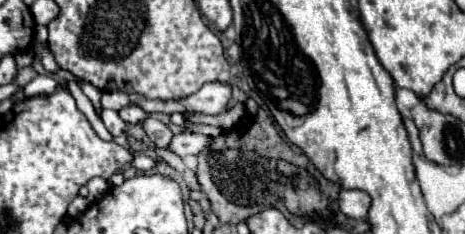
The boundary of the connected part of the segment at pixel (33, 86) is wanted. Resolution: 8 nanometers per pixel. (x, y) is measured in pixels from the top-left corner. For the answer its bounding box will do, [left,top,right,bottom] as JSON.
[23,76,67,98]

